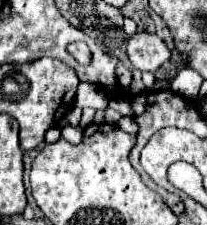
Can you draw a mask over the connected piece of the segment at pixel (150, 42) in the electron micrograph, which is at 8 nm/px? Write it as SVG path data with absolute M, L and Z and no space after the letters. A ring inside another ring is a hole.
M136 32L128 40L128 58L134 68L138 68L142 72L144 70L154 72L170 58L170 50L168 50L166 42L162 38L158 38L156 34Z

